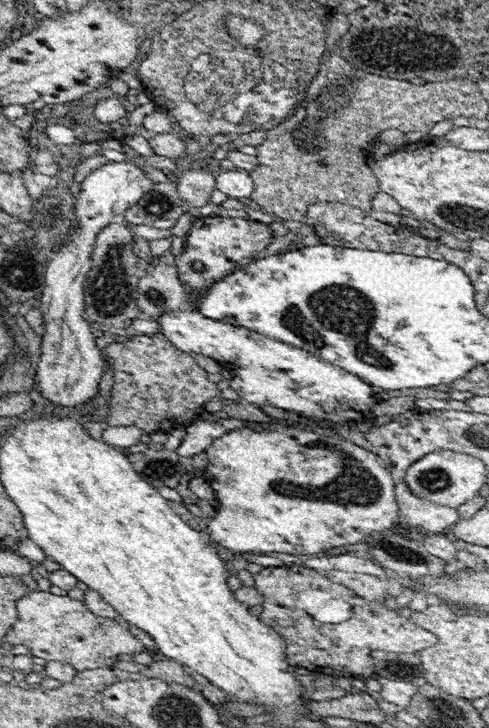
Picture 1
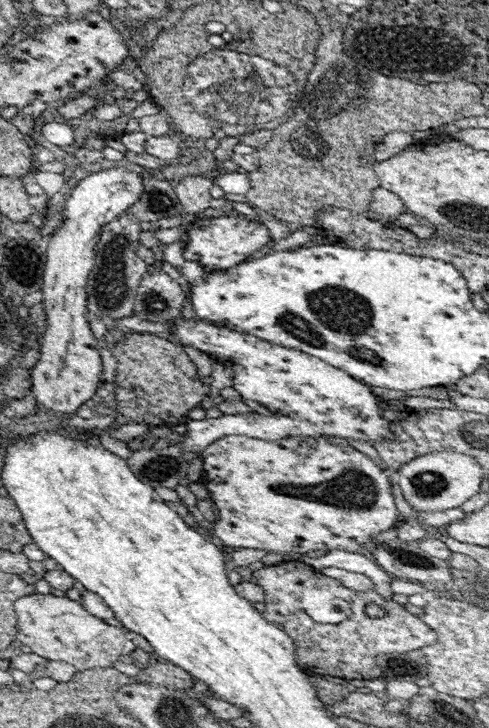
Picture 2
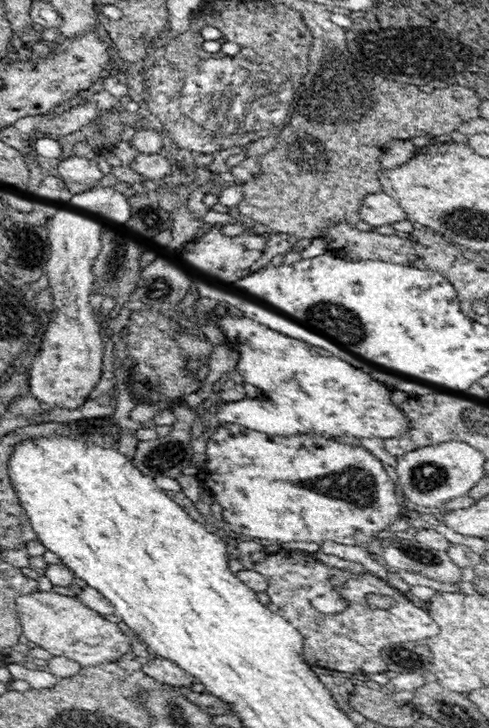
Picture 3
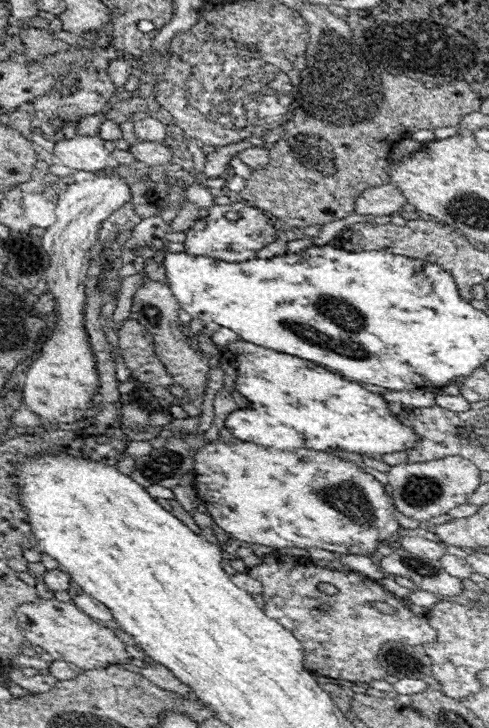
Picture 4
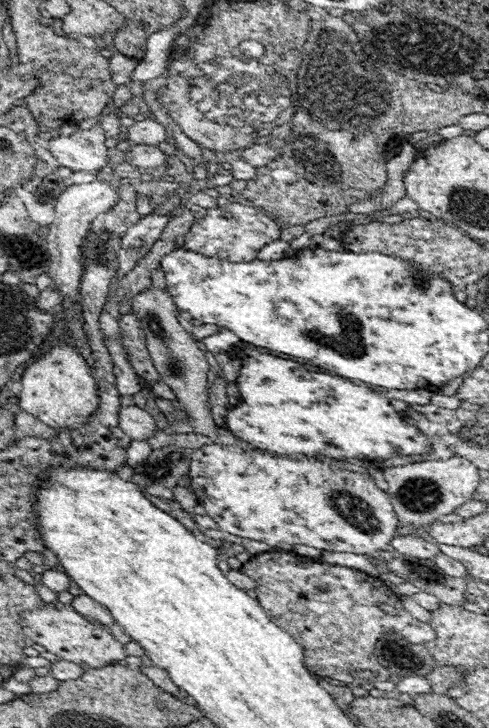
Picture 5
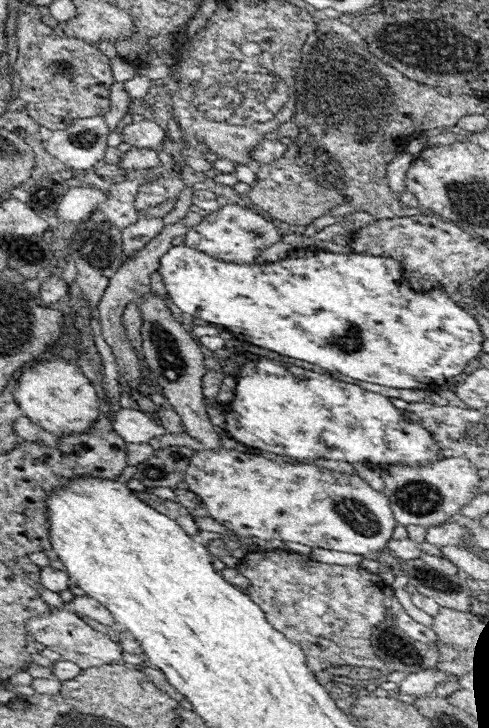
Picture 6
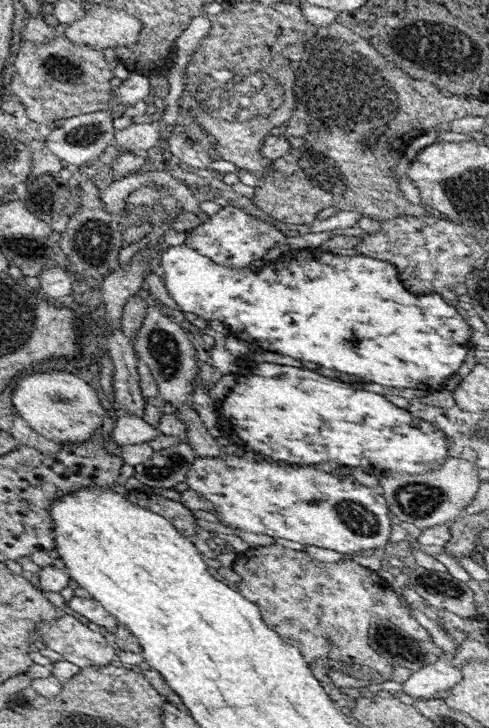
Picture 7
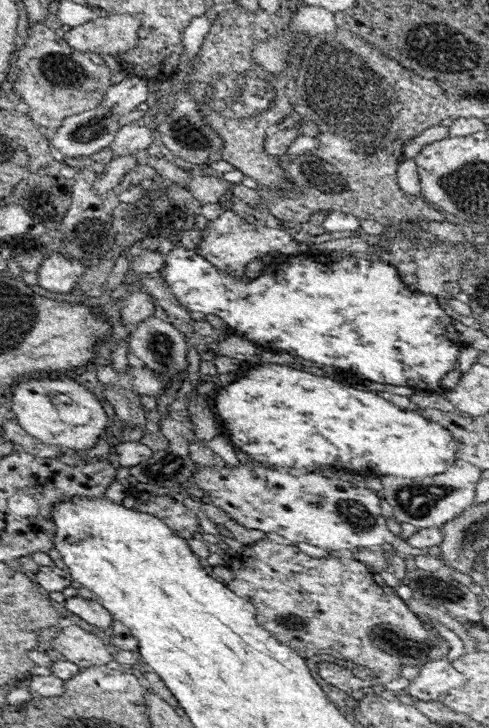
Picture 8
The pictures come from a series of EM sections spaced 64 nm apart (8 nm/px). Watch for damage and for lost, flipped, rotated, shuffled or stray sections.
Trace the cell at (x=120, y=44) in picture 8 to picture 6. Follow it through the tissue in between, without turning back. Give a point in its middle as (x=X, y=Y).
(x=96, y=20)

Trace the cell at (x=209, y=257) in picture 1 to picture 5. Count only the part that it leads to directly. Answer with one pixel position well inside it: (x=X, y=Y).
(x=237, y=239)

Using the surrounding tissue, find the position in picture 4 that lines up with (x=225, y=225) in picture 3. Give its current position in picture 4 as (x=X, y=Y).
(x=231, y=209)

